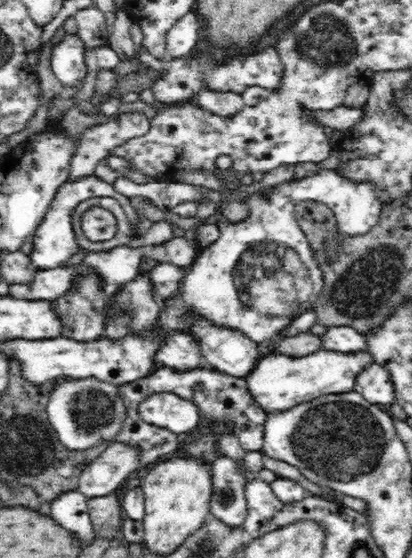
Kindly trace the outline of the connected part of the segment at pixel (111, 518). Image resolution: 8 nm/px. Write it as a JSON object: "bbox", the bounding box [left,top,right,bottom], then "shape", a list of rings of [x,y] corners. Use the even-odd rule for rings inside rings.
{"bbox":[86,492,124,539],"shape":[[[115,492],[87,498],[86,502],[95,537],[114,539],[116,533],[121,529],[124,518],[122,506],[119,505]]]}

